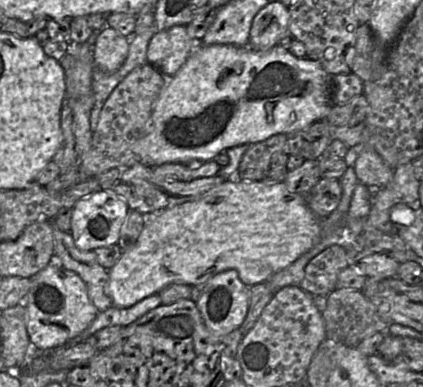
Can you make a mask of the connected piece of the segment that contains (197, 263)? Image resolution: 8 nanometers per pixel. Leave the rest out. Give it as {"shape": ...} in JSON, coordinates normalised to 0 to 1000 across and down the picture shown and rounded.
{"shape":[[[638,460],[615,468],[546,468],[532,463],[525,475],[496,491],[470,514],[418,527],[388,540],[388,545],[362,545],[338,553],[338,561],[340,592],[322,628],[307,643],[293,646],[274,682],[258,695],[258,749],[265,783],[274,793],[307,793],[345,767],[376,757],[381,747],[404,731],[478,736],[506,711],[541,695],[558,698],[570,726],[591,744],[598,736],[629,729],[650,705],[674,695],[719,654],[728,651],[757,620],[761,599],[761,568],[735,545],[721,504],[693,499],[681,491],[671,468],[657,470]]]}

